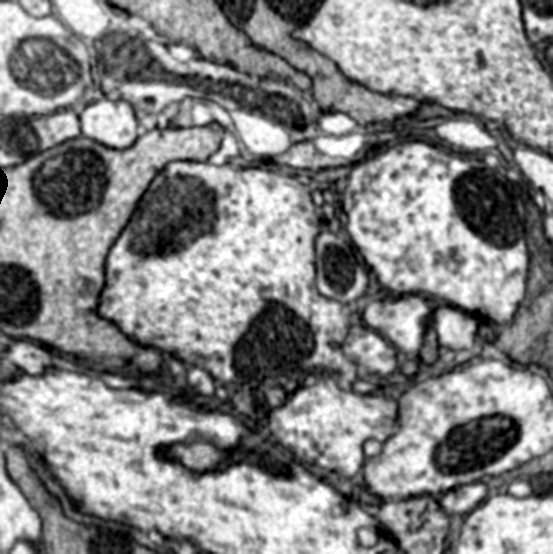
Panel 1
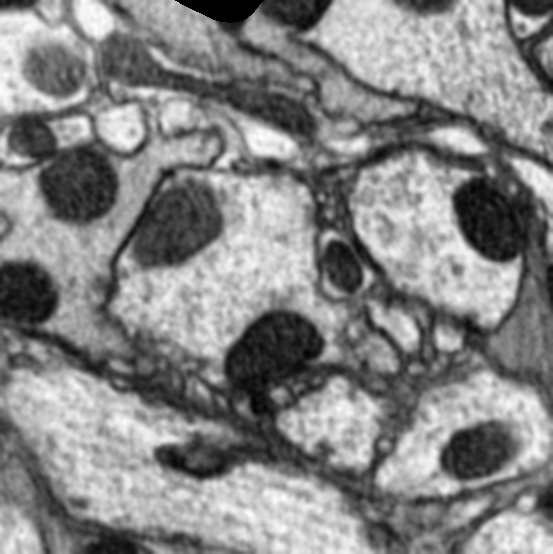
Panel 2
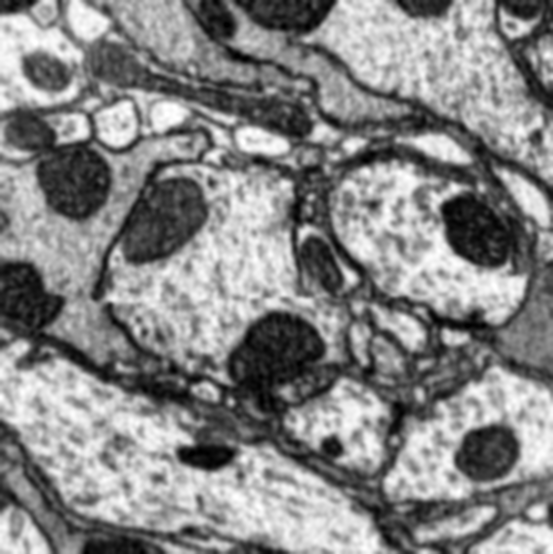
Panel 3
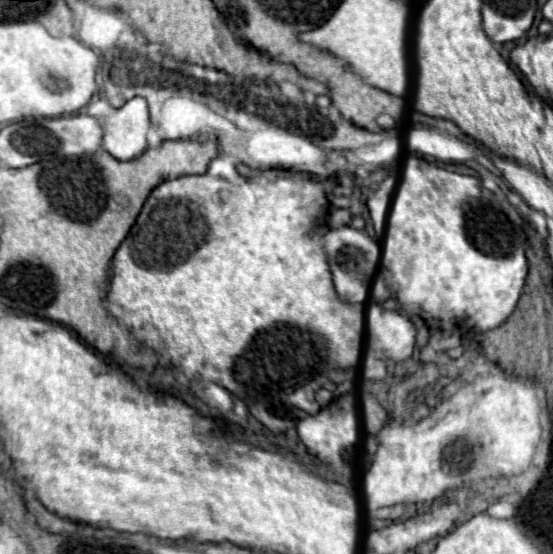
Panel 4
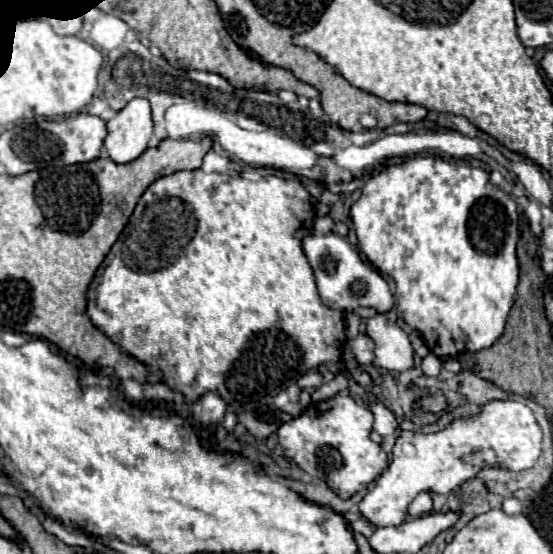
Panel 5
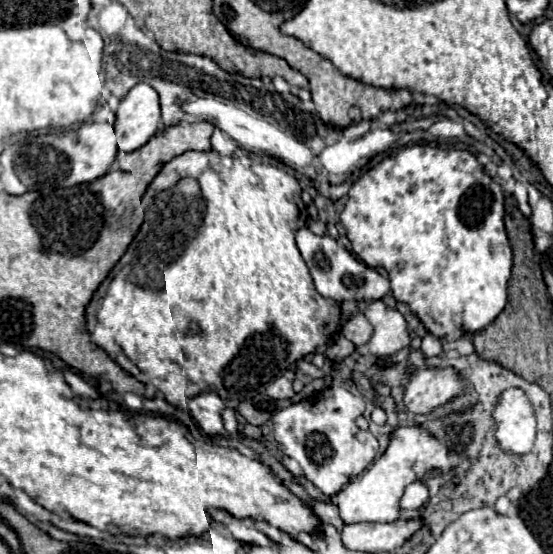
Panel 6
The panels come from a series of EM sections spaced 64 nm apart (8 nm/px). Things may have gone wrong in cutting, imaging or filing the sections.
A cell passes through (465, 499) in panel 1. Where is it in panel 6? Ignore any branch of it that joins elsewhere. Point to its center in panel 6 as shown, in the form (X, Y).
(370, 538)

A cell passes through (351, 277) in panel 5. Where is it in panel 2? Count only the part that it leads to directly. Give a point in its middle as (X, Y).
(344, 275)

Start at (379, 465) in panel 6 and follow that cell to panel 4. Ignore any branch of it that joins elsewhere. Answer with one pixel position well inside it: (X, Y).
(484, 428)

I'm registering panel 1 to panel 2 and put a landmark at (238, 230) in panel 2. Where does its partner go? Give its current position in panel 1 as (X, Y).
(232, 225)

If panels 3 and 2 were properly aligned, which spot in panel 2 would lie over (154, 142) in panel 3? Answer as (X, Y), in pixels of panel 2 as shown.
(163, 148)

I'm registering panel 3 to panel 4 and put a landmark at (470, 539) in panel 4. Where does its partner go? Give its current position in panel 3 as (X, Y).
(502, 543)

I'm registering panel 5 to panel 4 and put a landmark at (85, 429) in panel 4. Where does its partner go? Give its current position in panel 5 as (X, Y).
(85, 442)

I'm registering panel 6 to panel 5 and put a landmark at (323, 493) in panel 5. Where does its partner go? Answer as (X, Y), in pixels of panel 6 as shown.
(309, 479)

